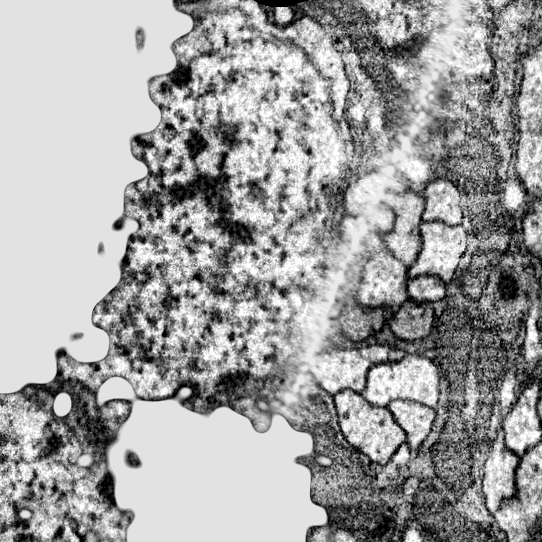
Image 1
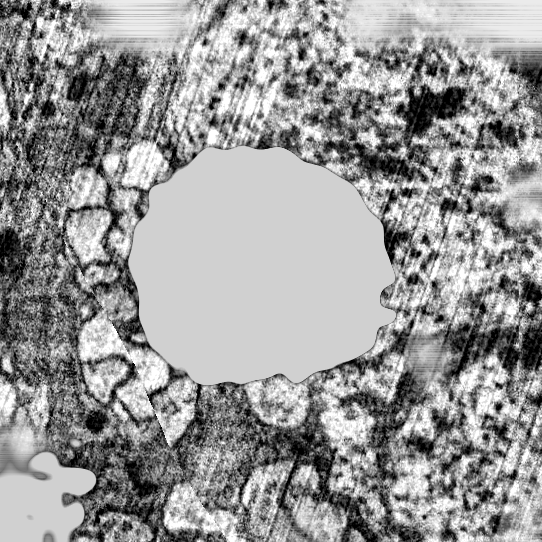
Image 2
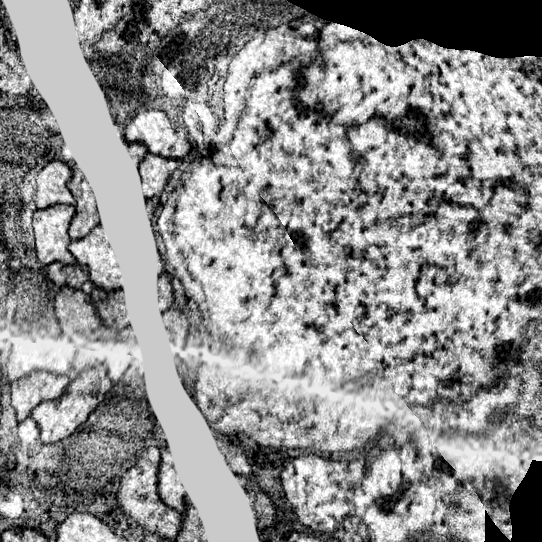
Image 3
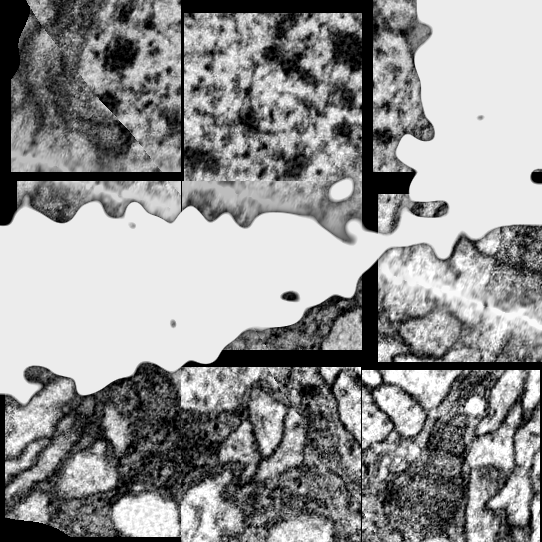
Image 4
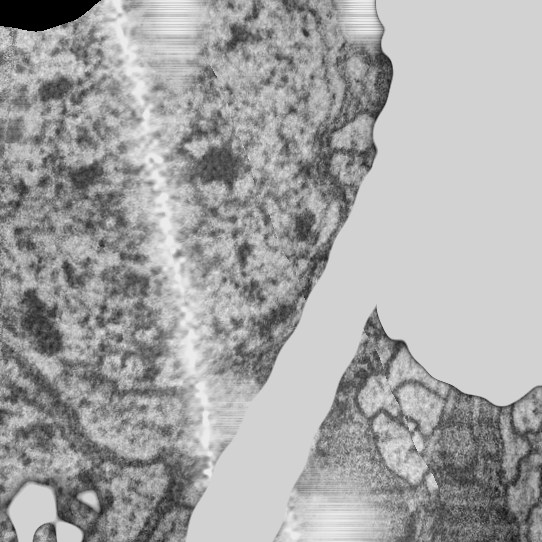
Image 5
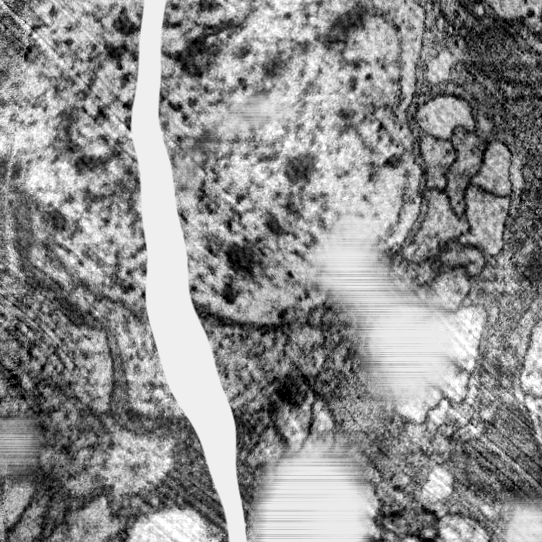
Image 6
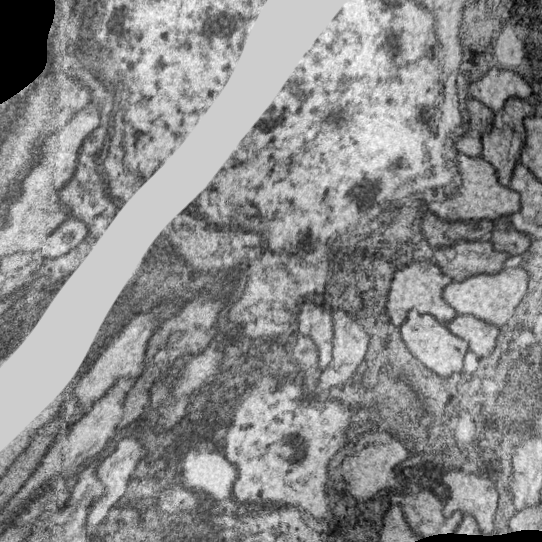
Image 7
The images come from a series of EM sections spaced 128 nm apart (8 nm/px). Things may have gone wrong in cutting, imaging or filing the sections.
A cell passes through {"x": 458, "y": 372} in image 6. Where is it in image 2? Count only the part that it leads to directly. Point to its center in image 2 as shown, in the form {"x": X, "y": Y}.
{"x": 101, "y": 379}

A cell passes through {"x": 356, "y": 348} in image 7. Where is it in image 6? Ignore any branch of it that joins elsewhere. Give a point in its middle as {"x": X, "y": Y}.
{"x": 320, "y": 441}

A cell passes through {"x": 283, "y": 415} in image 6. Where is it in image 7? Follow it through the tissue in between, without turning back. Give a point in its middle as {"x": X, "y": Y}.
{"x": 319, "y": 325}

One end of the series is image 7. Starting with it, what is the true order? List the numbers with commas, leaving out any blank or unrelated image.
7, 4, 6, 3, 5, 1, 2

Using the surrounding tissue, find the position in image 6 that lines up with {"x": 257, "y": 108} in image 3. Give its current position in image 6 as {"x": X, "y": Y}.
{"x": 385, "y": 48}

